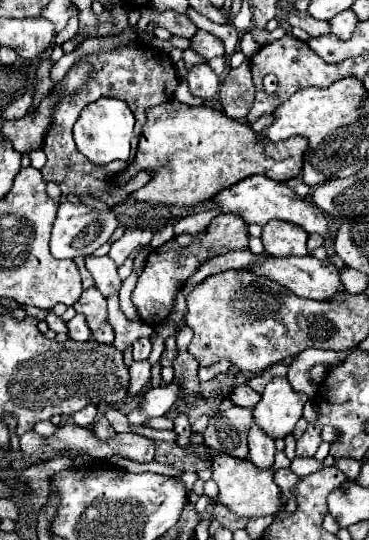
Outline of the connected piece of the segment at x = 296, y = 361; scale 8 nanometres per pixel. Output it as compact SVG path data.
M309 348L309 350L303 350L299 352L295 358L293 358L293 364L289 366L289 382L291 386L297 390L297 392L305 392L307 396L313 398L315 394L315 386L311 384L311 376L309 376L309 368L313 364L337 364L341 362L347 354L351 354L353 350L349 352L323 352L323 350L315 350L315 348Z

